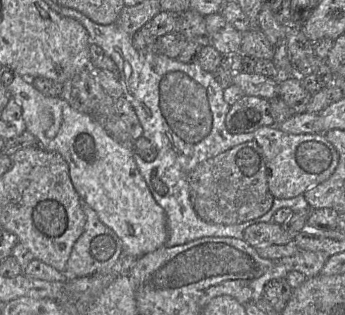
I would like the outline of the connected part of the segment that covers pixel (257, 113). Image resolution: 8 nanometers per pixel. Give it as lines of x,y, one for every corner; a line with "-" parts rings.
243,96
238,99
225,117
225,126
231,134
253,133
262,126
274,125
269,101
255,97

